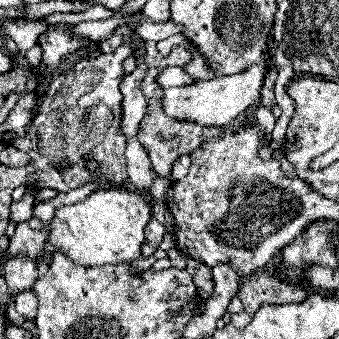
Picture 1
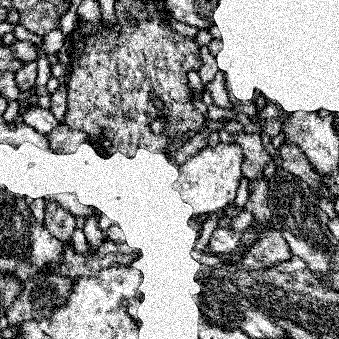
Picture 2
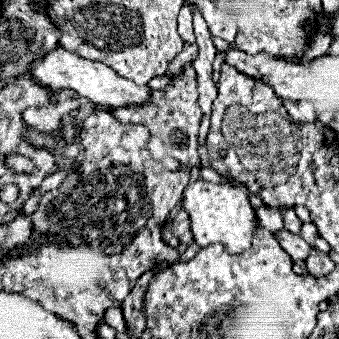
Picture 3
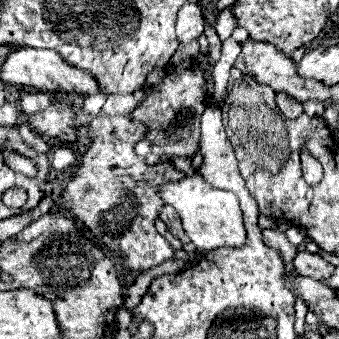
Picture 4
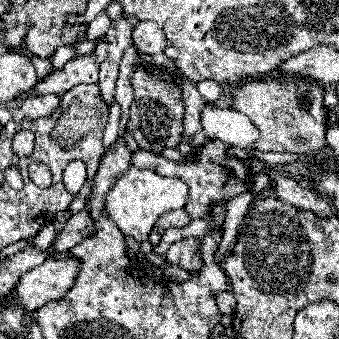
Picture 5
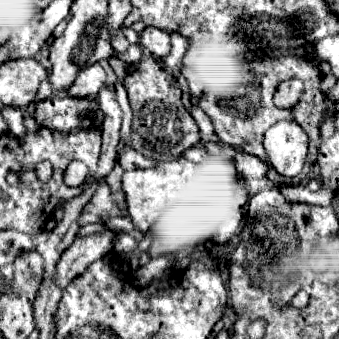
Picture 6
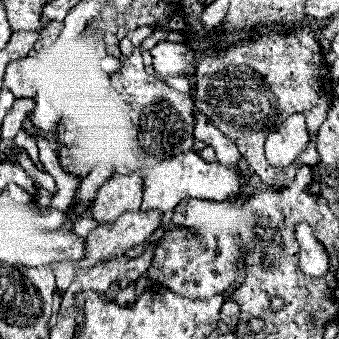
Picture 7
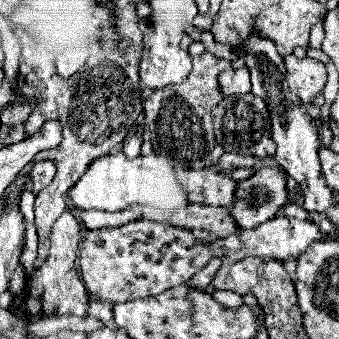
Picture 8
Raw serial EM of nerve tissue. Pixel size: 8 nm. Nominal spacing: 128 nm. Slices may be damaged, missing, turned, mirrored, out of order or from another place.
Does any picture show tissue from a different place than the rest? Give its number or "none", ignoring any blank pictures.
2

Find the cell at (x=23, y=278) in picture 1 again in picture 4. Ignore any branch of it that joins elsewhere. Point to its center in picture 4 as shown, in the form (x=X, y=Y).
(x=308, y=265)

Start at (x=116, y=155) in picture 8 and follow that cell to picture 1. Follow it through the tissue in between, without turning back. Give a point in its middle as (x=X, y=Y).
(x=112, y=229)

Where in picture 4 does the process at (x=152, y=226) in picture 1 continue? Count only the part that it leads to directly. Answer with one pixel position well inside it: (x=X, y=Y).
(x=169, y=217)

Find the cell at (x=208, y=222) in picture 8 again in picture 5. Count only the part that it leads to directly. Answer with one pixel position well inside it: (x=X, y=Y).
(x=48, y=283)

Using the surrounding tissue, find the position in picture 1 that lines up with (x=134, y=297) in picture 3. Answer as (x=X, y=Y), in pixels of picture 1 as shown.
(x=209, y=286)

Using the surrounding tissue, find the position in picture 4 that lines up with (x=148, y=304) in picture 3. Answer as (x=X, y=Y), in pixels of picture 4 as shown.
(x=159, y=300)

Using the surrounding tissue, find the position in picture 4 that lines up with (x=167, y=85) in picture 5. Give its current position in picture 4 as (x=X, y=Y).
(x=171, y=84)

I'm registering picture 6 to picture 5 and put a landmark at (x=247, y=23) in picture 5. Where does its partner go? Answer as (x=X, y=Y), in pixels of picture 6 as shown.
(x=244, y=24)

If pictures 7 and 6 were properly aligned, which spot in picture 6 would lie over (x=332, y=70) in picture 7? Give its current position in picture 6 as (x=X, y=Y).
(x=333, y=74)

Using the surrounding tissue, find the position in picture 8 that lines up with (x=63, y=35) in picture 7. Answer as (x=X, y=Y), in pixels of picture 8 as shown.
(x=273, y=28)

